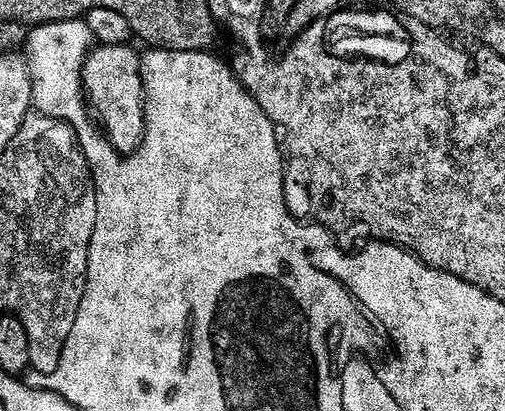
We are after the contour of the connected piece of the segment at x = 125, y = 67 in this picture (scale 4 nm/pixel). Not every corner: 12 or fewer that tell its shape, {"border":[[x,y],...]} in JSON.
{"border":[[128,44],[85,58],[81,87],[121,155],[145,140],[143,61]]}

